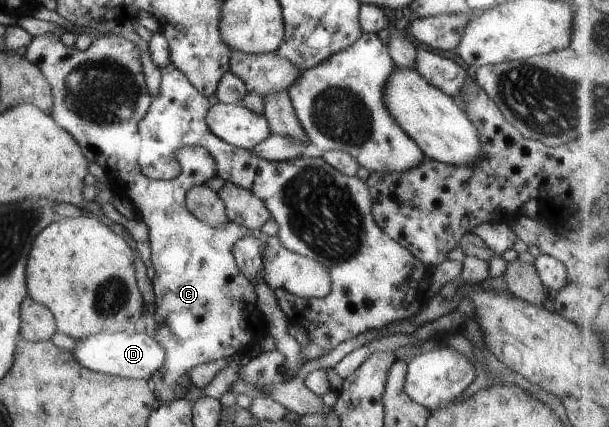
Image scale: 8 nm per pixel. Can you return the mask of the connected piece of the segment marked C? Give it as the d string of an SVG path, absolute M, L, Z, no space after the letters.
M40 35L34 36L34 39L30 41L30 45L28 45L26 54L23 57L26 57L30 63L34 63L34 65L36 65L36 67L42 71L42 74L44 77L46 77L46 81L48 81L48 83L50 83L50 87L52 87L54 97L54 107L52 107L52 113L50 114L52 119L54 119L54 121L56 121L56 123L58 123L62 129L66 129L66 131L70 133L71 137L74 137L74 141L80 145L82 153L84 153L84 156L89 163L98 164L100 167L102 167L104 172L109 172L109 177L111 179L114 179L116 182L120 181L120 183L124 185L124 193L126 193L125 197L128 197L128 200L132 203L136 217L143 221L146 224L146 227L148 227L148 244L150 244L150 249L152 251L152 267L156 272L156 276L152 280L152 287L155 295L154 319L157 324L156 330L154 331L154 341L156 341L156 343L158 343L158 345L160 345L165 352L162 367L160 367L160 369L156 369L156 373L150 377L150 380L154 382L154 393L156 399L158 399L161 404L170 403L172 401L176 401L176 399L184 399L196 394L196 388L194 387L192 379L189 376L189 371L193 367L203 363L216 361L221 358L228 359L231 356L238 355L238 353L241 352L244 353L245 351L254 351L254 349L257 348L258 343L260 343L260 341L262 341L262 339L268 335L266 321L263 318L260 307L257 305L258 295L256 295L256 289L254 289L252 286L251 281L248 281L248 279L242 275L233 255L234 243L236 243L236 241L240 241L242 237L256 237L256 241L260 241L260 243L264 243L264 245L266 245L262 251L264 251L265 258L268 259L267 277L268 285L270 287L284 288L288 292L292 293L292 295L298 296L300 299L322 298L330 293L330 274L326 267L321 265L318 261L308 258L307 256L302 256L301 254L287 251L286 247L284 247L284 243L282 243L277 236L266 235L266 233L262 233L262 231L259 230L252 231L230 221L228 221L224 227L210 227L208 223L204 223L204 221L196 219L196 217L194 217L194 215L188 211L186 208L186 195L188 194L188 191L193 189L195 186L202 186L203 184L206 184L208 180L216 177L216 161L214 161L214 157L212 157L212 155L210 155L210 153L208 153L204 147L184 146L176 152L175 156L182 168L182 173L175 179L170 181L156 181L154 179L149 179L146 177L146 175L143 175L137 163L141 144L141 137L138 133L137 126L138 123L140 123L140 119L142 119L142 117L144 117L144 115L146 115L146 113L148 113L150 110L152 97L148 92L148 87L146 86L142 67L144 62L141 61L140 49L138 49L138 45L134 44L134 41L124 39L124 37L116 35L104 35L94 39L94 42L92 45L90 45L90 47L88 47L88 49L86 49L86 51L78 51L74 47L66 47L66 45L64 45L61 39L56 37L56 35Z

